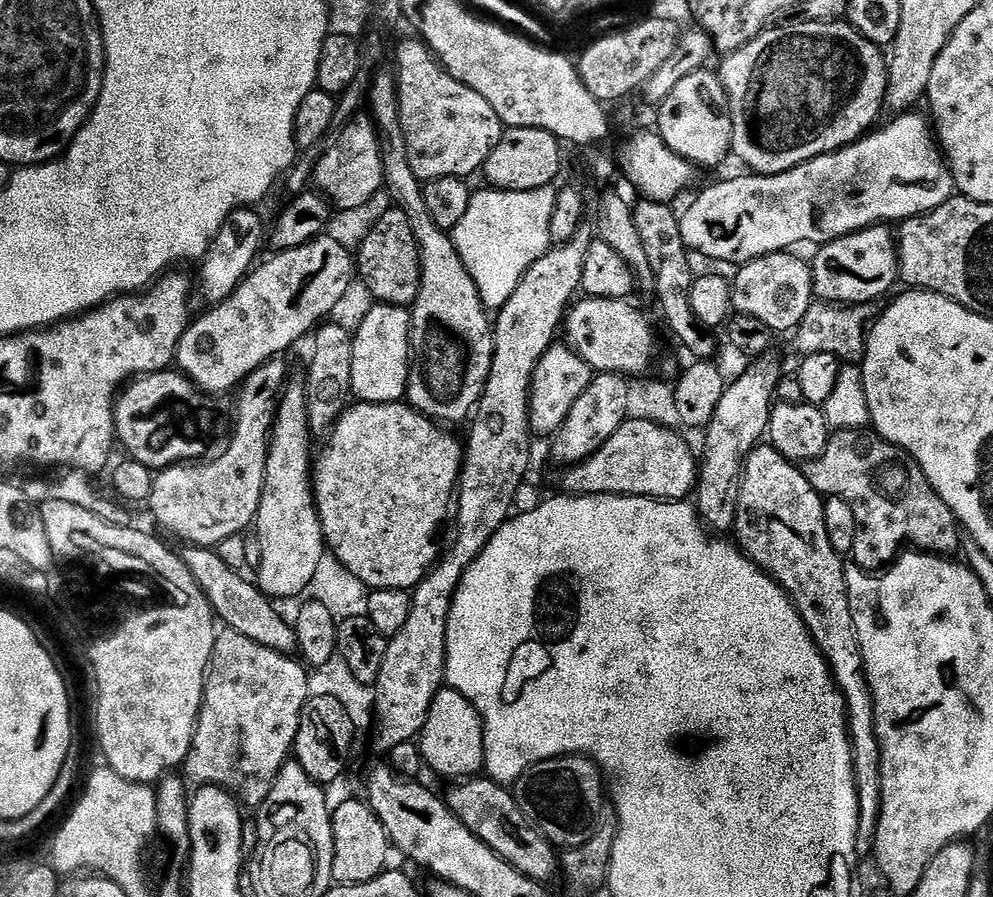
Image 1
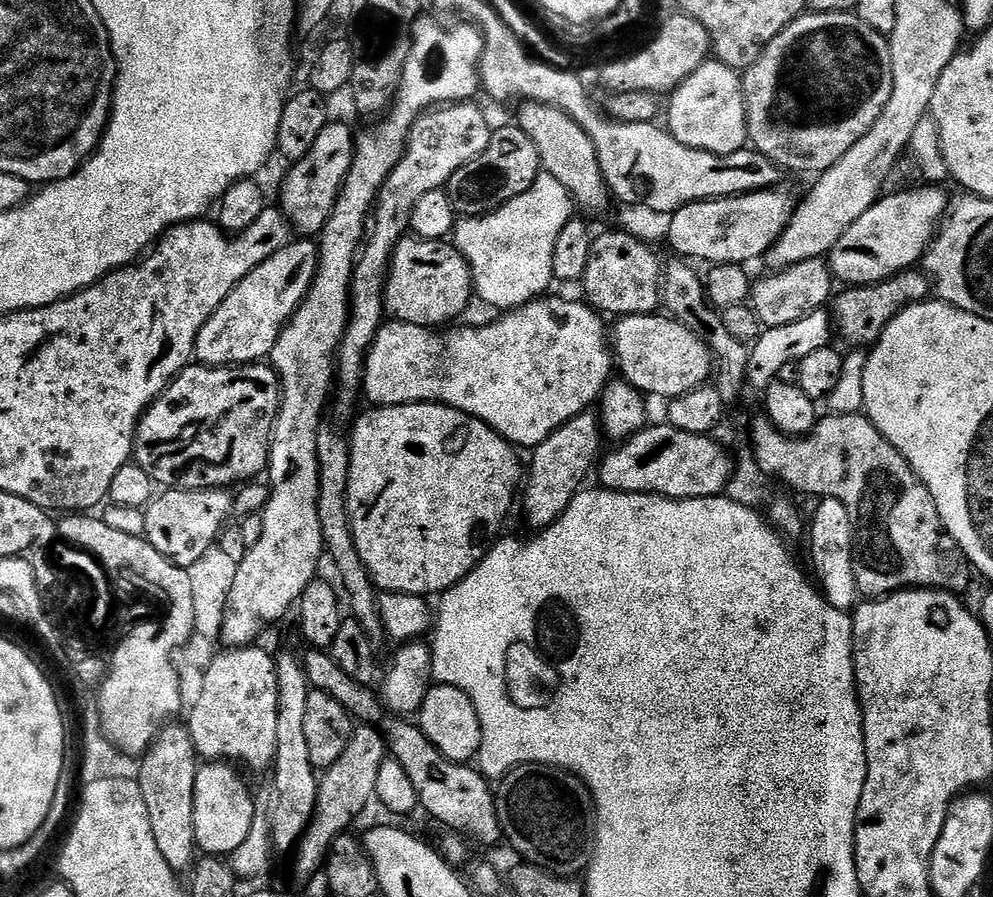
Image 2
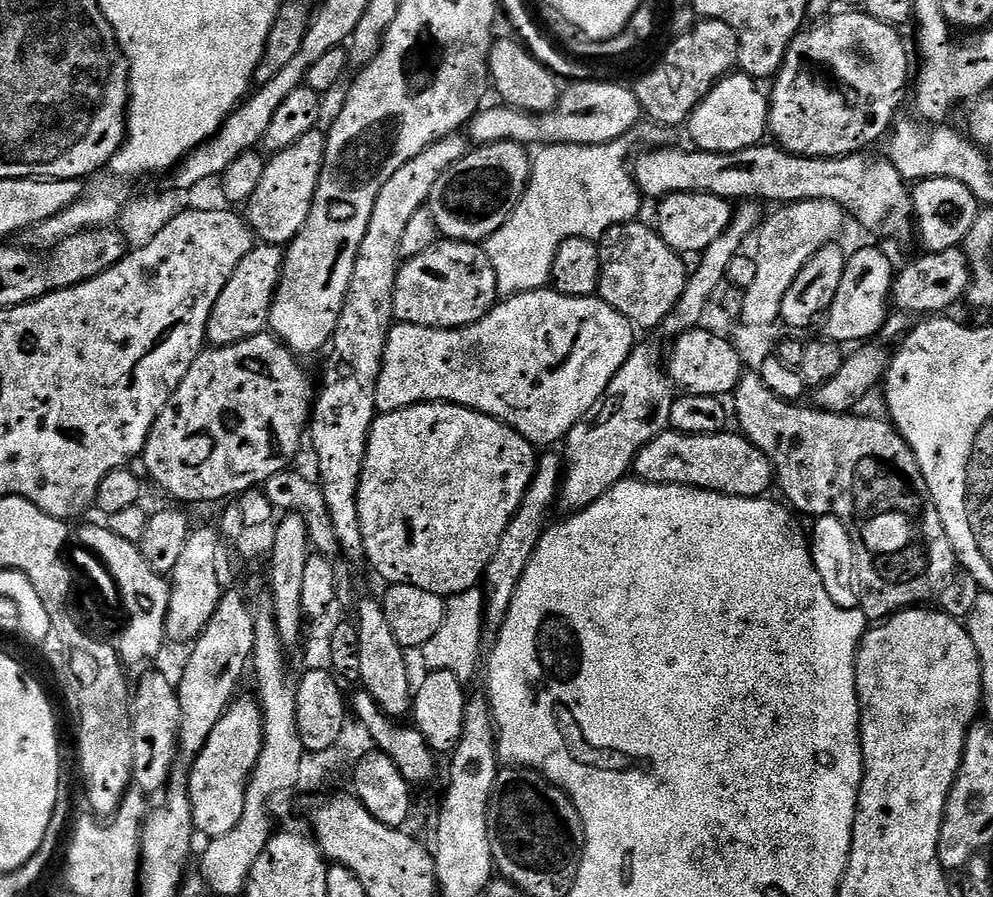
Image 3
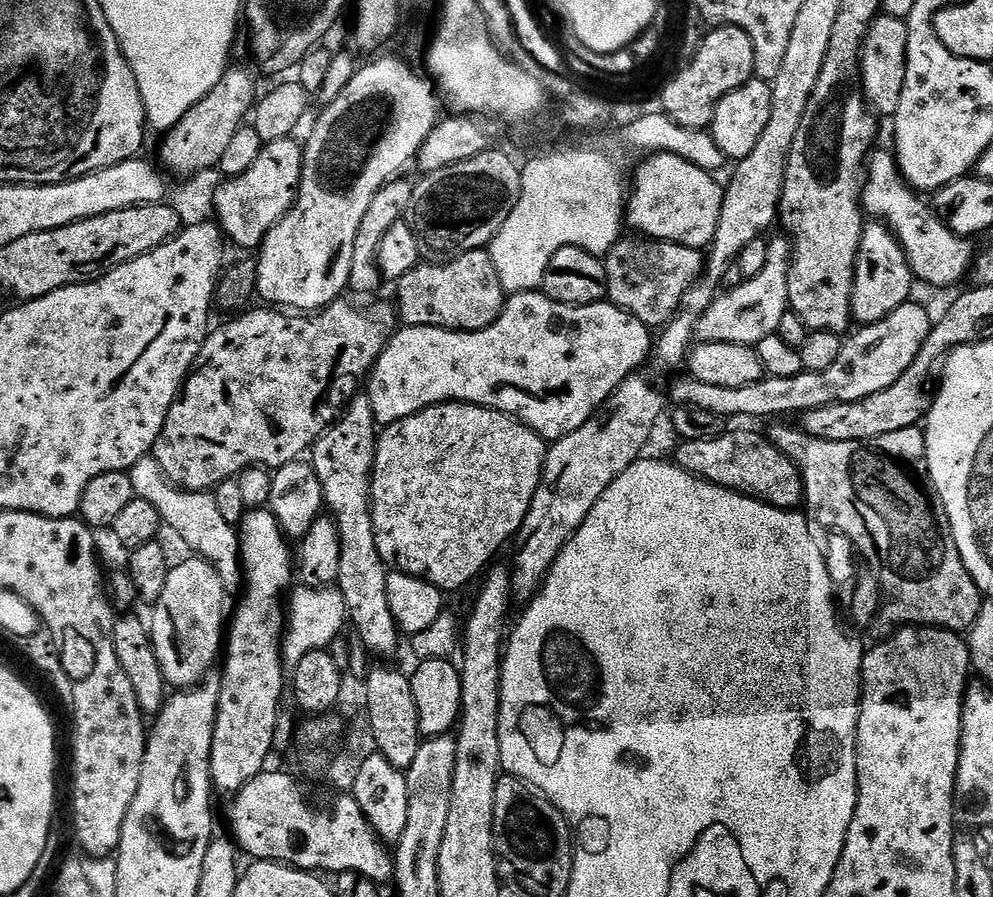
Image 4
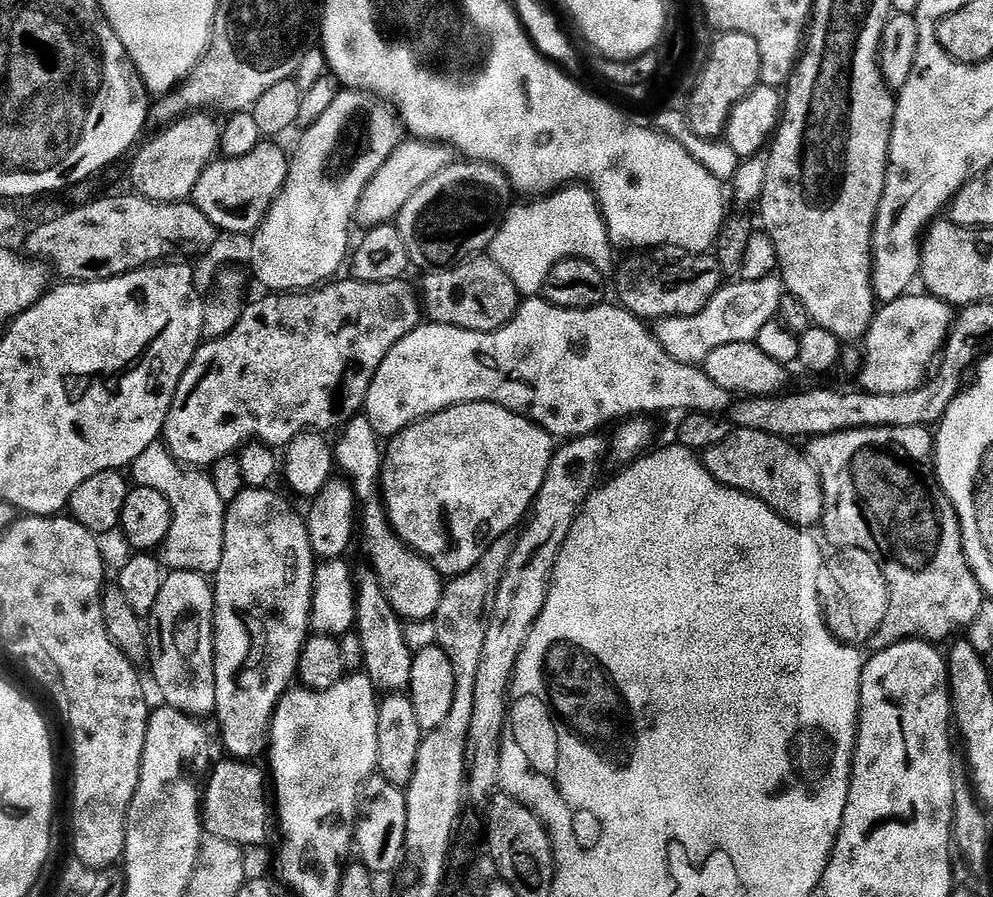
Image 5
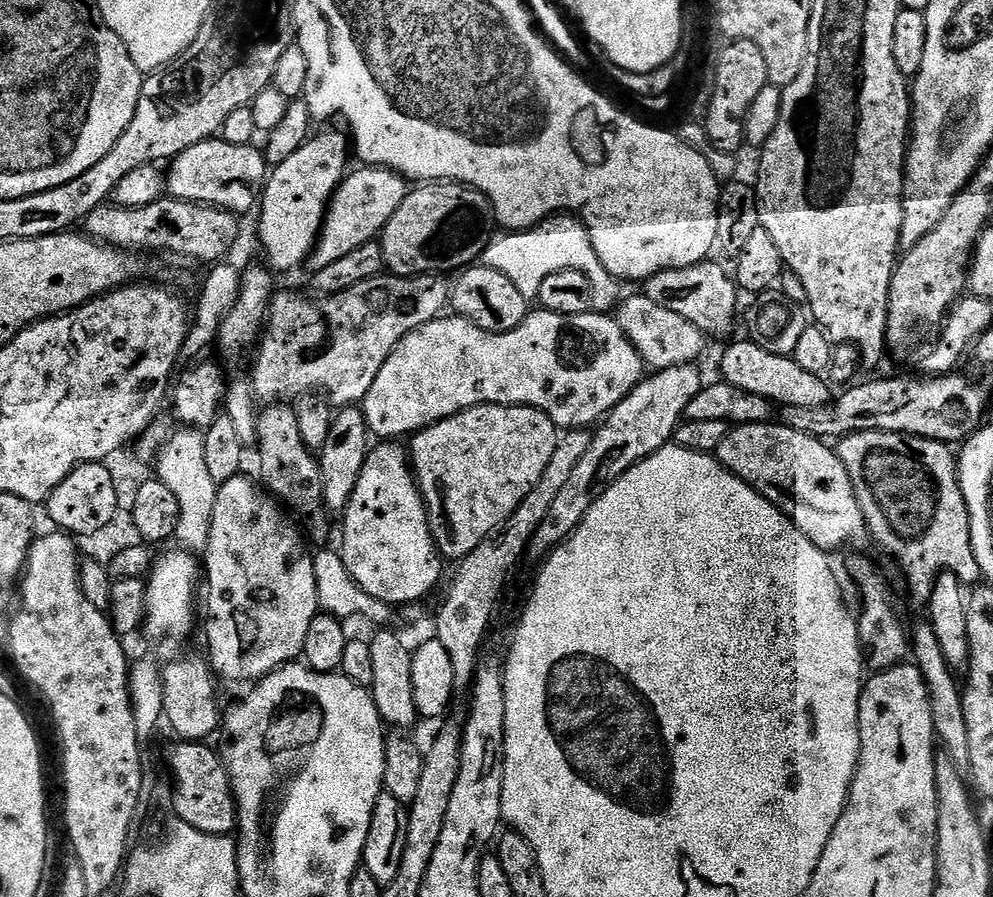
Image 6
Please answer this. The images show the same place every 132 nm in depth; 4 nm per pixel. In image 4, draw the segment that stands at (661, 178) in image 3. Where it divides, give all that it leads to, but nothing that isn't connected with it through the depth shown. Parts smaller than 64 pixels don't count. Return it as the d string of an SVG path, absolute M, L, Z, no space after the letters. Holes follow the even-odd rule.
M873 151L866 161L864 186L860 193L860 203L873 221L885 224L896 241L902 246L912 275L917 281L928 284L929 289L951 289L960 279L969 275L974 263L974 248L971 239L951 232L943 220L920 200L921 197L904 181L900 167L896 165L891 151Z

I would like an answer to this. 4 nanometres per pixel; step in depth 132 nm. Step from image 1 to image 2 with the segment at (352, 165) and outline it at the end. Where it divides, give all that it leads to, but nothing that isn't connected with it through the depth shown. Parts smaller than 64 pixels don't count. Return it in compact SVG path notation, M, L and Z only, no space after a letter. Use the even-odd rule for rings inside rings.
M329 122L322 130L322 134L318 134L314 146L310 146L310 154L306 154L306 158L295 161L289 167L292 169L284 176L278 207L297 237L316 238L323 232L336 200L340 197L355 152L354 132L344 124Z

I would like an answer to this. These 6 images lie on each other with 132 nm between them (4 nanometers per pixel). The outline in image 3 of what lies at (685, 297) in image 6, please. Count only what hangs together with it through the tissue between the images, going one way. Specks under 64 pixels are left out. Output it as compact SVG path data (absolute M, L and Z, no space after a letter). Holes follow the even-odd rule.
M640 223L623 225L622 232L628 237L613 250L609 260L607 257L603 261L598 295L637 329L659 329L674 310L678 298L682 298L688 285L690 268L684 265L685 257L675 252L655 227L647 228Z

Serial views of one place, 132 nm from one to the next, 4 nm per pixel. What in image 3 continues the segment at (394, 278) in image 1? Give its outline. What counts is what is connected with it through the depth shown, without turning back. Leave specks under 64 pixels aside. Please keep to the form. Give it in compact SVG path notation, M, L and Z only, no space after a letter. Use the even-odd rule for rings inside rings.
M446 240L422 250L414 258L404 260L394 286L394 316L399 323L427 328L465 328L486 315L498 303L496 275L487 251L479 243L467 240Z

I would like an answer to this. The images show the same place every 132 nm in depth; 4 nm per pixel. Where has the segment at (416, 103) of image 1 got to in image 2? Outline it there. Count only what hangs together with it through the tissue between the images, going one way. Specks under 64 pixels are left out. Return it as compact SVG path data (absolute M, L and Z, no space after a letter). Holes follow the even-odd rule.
M476 102L446 104L437 106L420 115L408 132L408 145L404 147L404 156L394 166L394 170L384 179L374 203L374 218L370 231L363 241L352 270L350 285L350 307L348 324L344 328L344 337L338 349L338 388L340 401L336 412L342 419L351 421L357 411L356 399L362 396L364 361L368 358L374 338L380 332L386 320L384 310L384 287L388 281L388 267L392 261L392 251L397 241L404 238L412 223L412 211L422 194L430 190L444 188L486 146L492 141L493 125L488 125L482 109Z

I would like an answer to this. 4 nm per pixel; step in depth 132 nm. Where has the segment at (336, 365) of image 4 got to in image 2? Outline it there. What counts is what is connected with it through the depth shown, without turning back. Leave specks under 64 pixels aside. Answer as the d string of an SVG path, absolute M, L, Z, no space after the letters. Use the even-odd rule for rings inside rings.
M199 362L193 363L191 366L184 368L168 383L168 387L164 389L159 397L146 409L140 418L140 425L136 428L136 443L134 445L135 463L142 466L142 470L146 470L146 474L150 474L150 478L157 485L163 486L165 489L173 488L222 488L227 489L228 484L239 485L241 482L251 481L253 478L265 471L268 467L268 443L270 442L270 434L272 433L272 423L276 421L276 410L280 406L280 380L276 374L275 368L264 362L255 364L234 364L227 368L210 368Z

